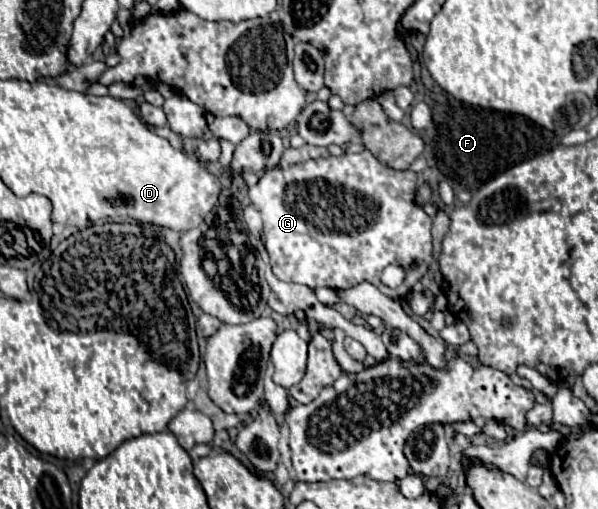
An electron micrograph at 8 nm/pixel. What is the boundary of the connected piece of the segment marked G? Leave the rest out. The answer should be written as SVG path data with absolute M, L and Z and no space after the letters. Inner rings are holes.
M370 151L362 153L344 153L340 157L326 157L326 159L310 159L304 165L292 167L292 177L280 167L266 171L260 181L250 187L248 197L252 205L262 213L264 221L264 243L270 253L272 271L282 281L302 283L308 287L330 287L330 289L346 289L362 281L370 281L380 291L396 301L406 299L412 291L414 283L424 277L432 263L432 237L430 227L432 219L424 213L422 205L416 203L416 179L418 175L410 169L396 171L384 163L380 163ZM420 261L418 269L406 275L404 283L394 291L380 281L376 275L390 263L410 265Z

